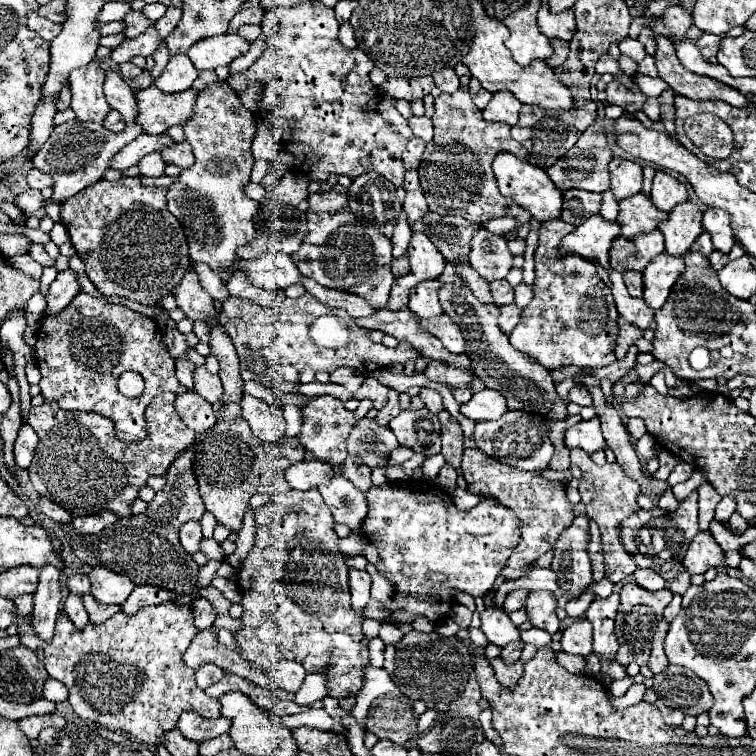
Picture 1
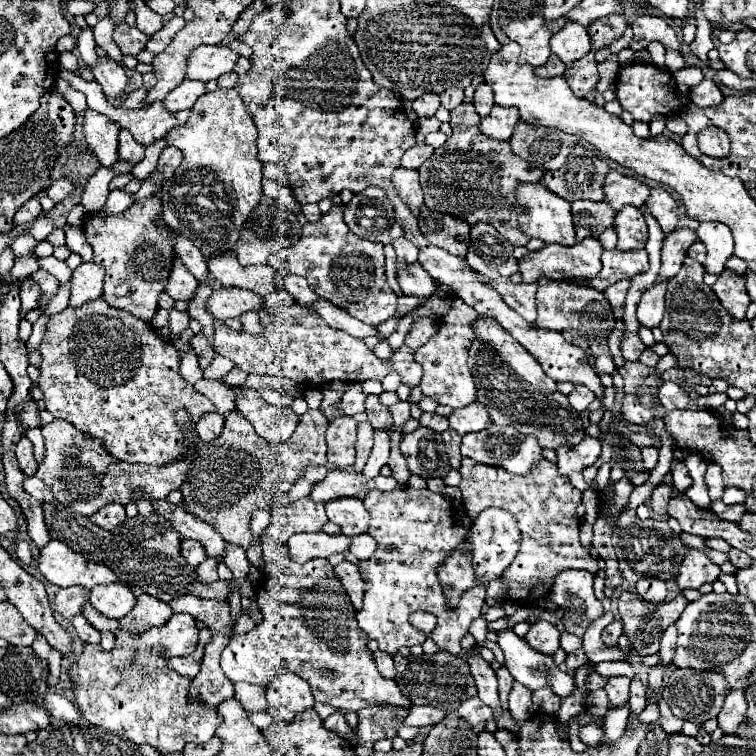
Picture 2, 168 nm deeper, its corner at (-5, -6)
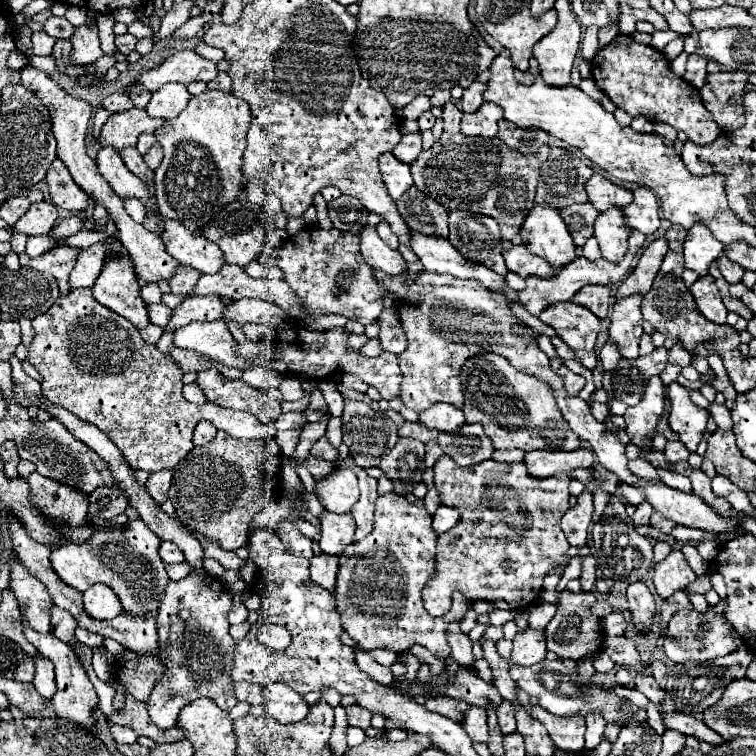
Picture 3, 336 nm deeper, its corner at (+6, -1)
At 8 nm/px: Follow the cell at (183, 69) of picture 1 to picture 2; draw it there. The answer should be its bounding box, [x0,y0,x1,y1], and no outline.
[163,81,205,113]

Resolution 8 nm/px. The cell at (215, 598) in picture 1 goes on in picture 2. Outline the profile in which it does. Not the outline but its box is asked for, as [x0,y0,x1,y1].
[41,501,229,603]

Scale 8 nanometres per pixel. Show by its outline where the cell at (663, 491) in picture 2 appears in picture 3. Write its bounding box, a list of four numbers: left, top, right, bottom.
[632,502,652,526]

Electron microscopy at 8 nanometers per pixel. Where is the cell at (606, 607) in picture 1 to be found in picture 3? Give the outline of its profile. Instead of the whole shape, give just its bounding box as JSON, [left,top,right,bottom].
[584,712,608,750]

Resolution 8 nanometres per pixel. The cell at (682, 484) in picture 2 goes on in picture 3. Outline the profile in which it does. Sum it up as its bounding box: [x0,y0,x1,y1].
[664,442,690,464]

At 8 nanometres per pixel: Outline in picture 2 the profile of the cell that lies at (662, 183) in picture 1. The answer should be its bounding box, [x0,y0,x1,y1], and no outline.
[645,187,677,233]

